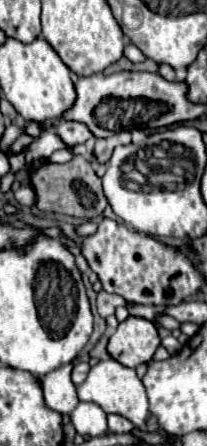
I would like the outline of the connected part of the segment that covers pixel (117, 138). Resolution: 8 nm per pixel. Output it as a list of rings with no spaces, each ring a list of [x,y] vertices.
[[[124,131],[124,133],[112,135],[112,137],[108,137],[108,139],[96,139],[96,145],[94,145],[92,153],[94,153],[94,157],[96,157],[98,163],[108,163],[108,159],[110,159],[114,147],[118,147],[118,145],[128,145],[128,143],[130,143],[130,133]]]

